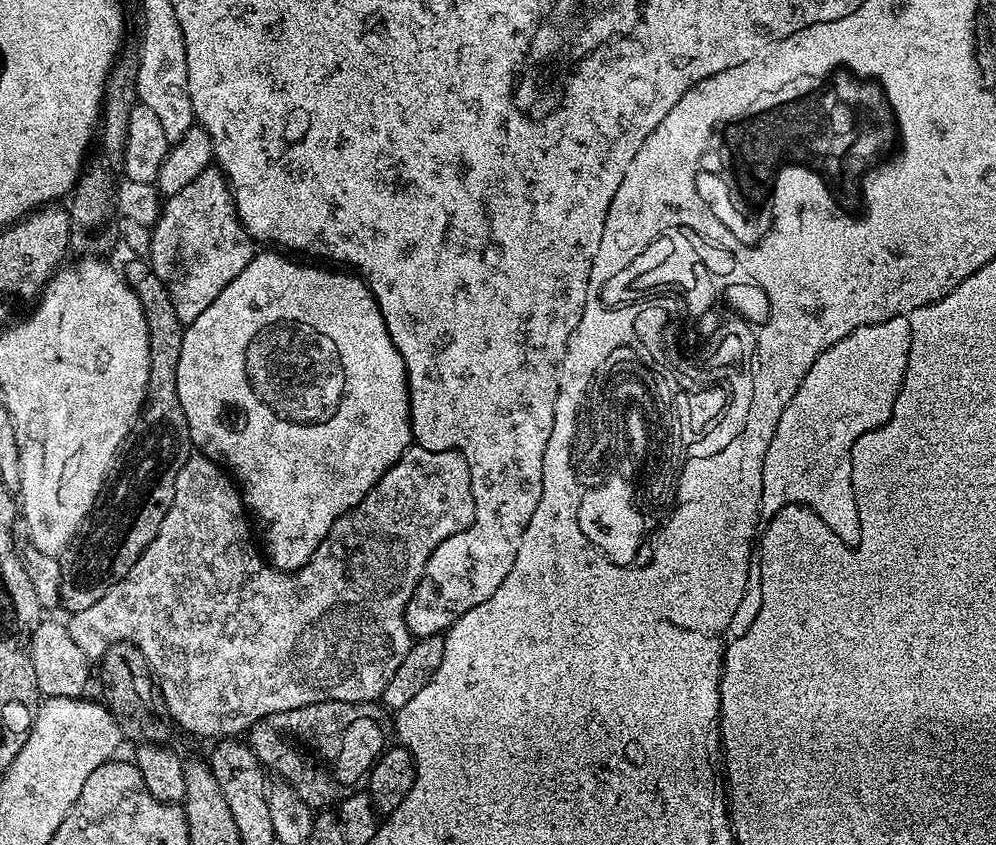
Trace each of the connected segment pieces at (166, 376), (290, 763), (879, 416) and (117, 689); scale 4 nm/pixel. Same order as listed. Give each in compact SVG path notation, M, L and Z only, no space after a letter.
M147 259L129 260L129 264L122 268L122 275L134 290L138 302L142 302L148 323L148 394L128 439L122 445L122 455L110 479L98 494L96 504L89 510L84 525L70 545L70 552L73 552L72 564L76 567L76 576L80 580L65 578L60 587L60 608L68 614L94 606L94 602L98 602L98 598L102 598L102 594L106 594L106 590L110 590L110 586L119 577L125 576L132 569L146 546L154 542L162 526L162 518L166 518L166 510L170 510L170 502L174 502L174 478L178 478L178 470L186 466L194 448L186 414L182 414L176 389L178 358L182 358L182 338L186 326L178 314L174 314L174 302L170 302L166 286L158 274L154 274Z
M337 700L318 702L310 706L302 706L298 710L286 710L278 714L270 714L253 724L247 733L246 740L252 749L252 753L260 759L265 769L277 772L279 779L289 784L314 810L324 810L329 806L349 796L357 787L356 784L365 779L371 772L373 764L385 751L384 732L368 716L356 716L352 720L353 705Z
M895 316L889 320L883 320L877 324L867 324L858 326L846 338L834 342L825 352L818 354L814 366L806 374L786 410L782 412L782 418L778 418L778 426L774 434L780 431L780 438L784 432L792 434L794 438L802 438L802 444L816 444L818 450L818 460L824 462L826 446L828 454L832 452L834 440L842 440L842 444L850 446L854 450L854 442L862 438L862 434L870 434L870 430L878 430L890 422L894 414L894 404L898 402L898 392L902 390L902 382L906 378L906 366L908 365L908 355L910 354L910 322L907 316Z
M122 642L109 644L107 652L101 657L100 694L103 703L111 710L112 717L119 724L121 735L135 743L163 743L169 734L171 719L159 697L152 669L142 654L133 644Z

